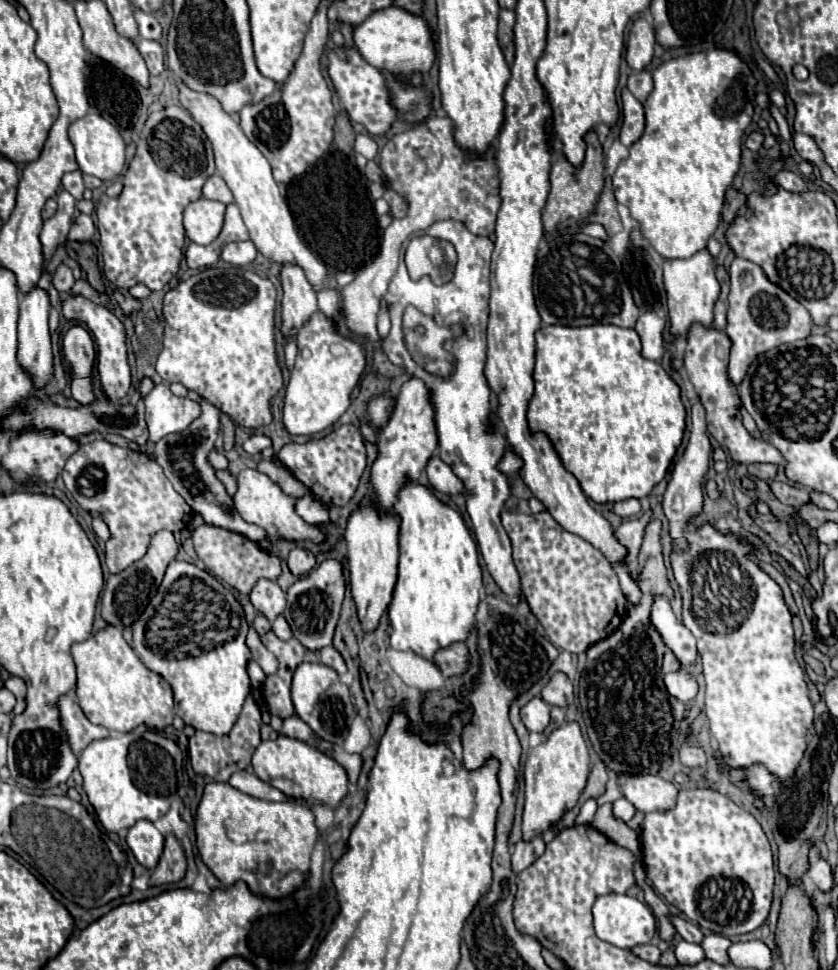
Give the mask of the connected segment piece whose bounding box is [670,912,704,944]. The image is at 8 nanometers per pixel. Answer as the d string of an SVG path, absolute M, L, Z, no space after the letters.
M670 912L670 920L672 920L676 932L678 932L684 940L688 940L688 942L696 942L696 944L702 942L704 934L702 934L702 930L700 930L698 926L694 926L692 922L680 918L680 916L676 916L676 914L672 914L672 912Z

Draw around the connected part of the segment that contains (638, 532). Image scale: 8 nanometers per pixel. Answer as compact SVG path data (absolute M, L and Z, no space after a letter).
M646 511L641 518L634 518L634 520L624 520L618 528L616 528L616 538L628 548L628 558L626 562L634 562L644 538L644 528L649 523L653 516L653 511Z

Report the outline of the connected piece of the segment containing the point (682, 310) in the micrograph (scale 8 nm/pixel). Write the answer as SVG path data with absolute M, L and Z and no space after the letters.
M702 250L686 260L664 260L664 288L668 298L668 316L670 316L670 334L674 340L688 336L694 324L710 328L714 322L714 304L720 294L720 284L714 276L714 262L708 250Z

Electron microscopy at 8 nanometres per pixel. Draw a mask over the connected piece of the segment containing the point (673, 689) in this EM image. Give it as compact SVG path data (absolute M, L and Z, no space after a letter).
M680 670L680 672L670 672L664 676L664 684L668 688L668 692L682 700L682 702L688 702L696 696L698 692L698 682L694 678L694 674L686 672L686 670Z

